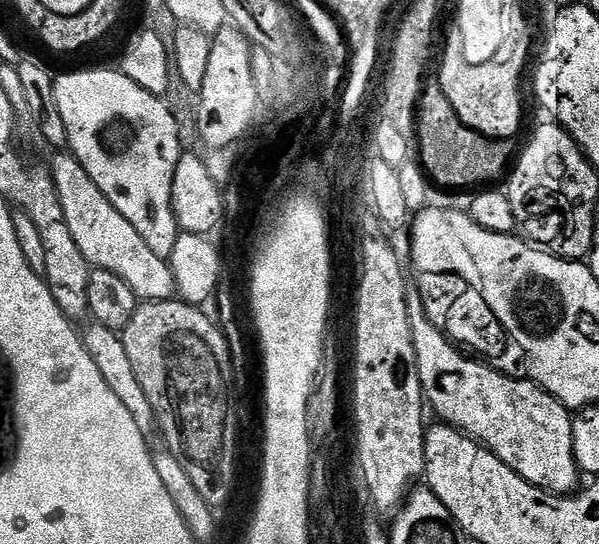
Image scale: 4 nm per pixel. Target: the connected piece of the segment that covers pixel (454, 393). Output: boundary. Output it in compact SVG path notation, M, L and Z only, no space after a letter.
M410 297L407 305L419 380L428 409L432 413L434 410L444 425L456 426L461 433L476 438L523 480L551 494L572 495L579 486L579 471L573 455L573 414L567 407L548 389L509 378L484 361L466 356L426 316L420 297Z

